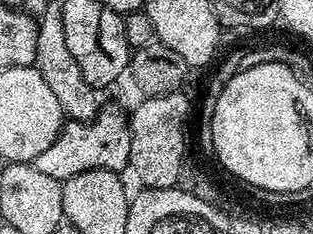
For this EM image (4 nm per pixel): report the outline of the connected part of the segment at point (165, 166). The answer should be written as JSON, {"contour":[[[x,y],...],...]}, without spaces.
{"contour":[[[183,90],[168,95],[150,95],[130,111],[130,171],[149,187],[175,187],[180,182],[180,170],[186,161],[184,130],[188,127],[188,99]]]}

